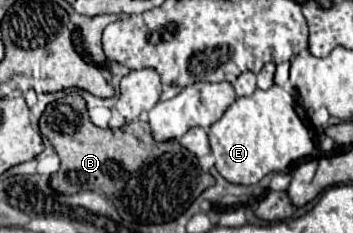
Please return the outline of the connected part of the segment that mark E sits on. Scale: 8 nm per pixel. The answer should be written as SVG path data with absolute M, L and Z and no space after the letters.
M273 85L267 91L257 89L249 97L239 97L209 129L211 153L219 175L229 183L255 185L267 173L289 171L293 163L313 157L315 143L293 105L293 95L279 85Z

